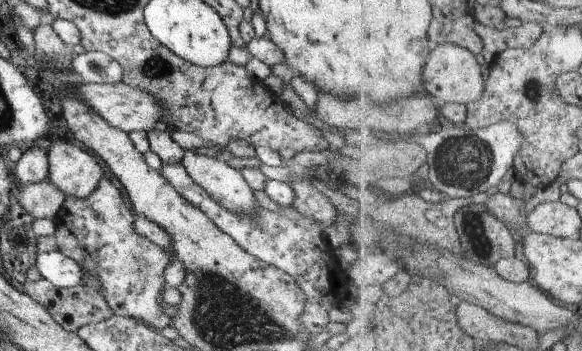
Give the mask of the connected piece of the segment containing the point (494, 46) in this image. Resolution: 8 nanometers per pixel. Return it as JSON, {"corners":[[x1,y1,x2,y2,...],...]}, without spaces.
{"corners":[[477,21,475,30,481,36,484,42,483,48,485,48,481,52,484,61,481,65,483,83,489,79,490,66,493,62,496,63,499,55,509,49,529,49,544,34,543,26,539,22,525,22,520,27,497,30,497,28,485,26]]}

